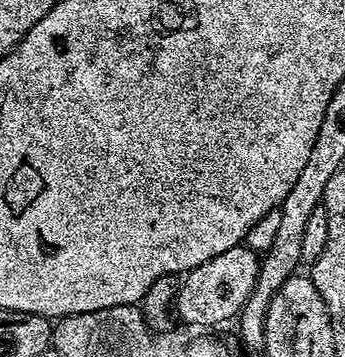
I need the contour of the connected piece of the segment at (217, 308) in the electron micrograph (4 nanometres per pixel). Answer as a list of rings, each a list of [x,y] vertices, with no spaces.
[[[241,243],[192,269],[181,280],[176,294],[174,311],[177,318],[179,315],[184,322],[196,327],[212,327],[237,318],[254,291],[260,262],[259,254]]]

